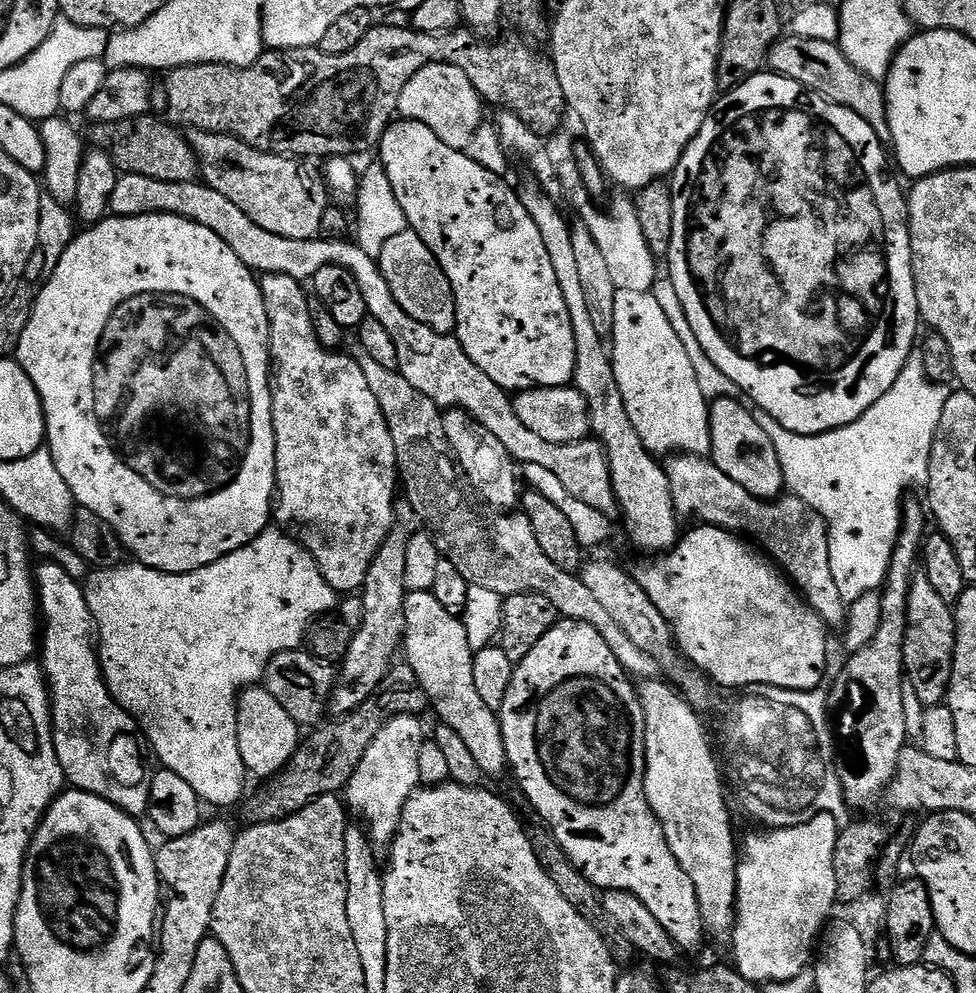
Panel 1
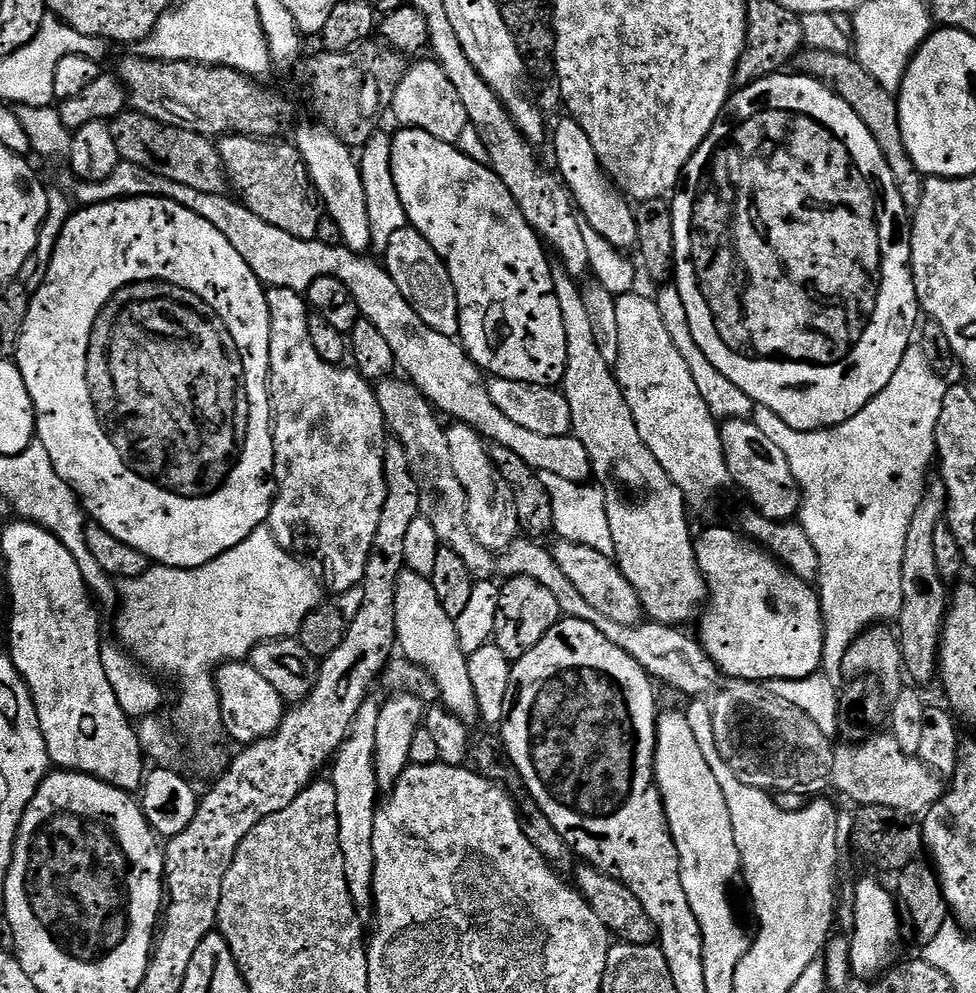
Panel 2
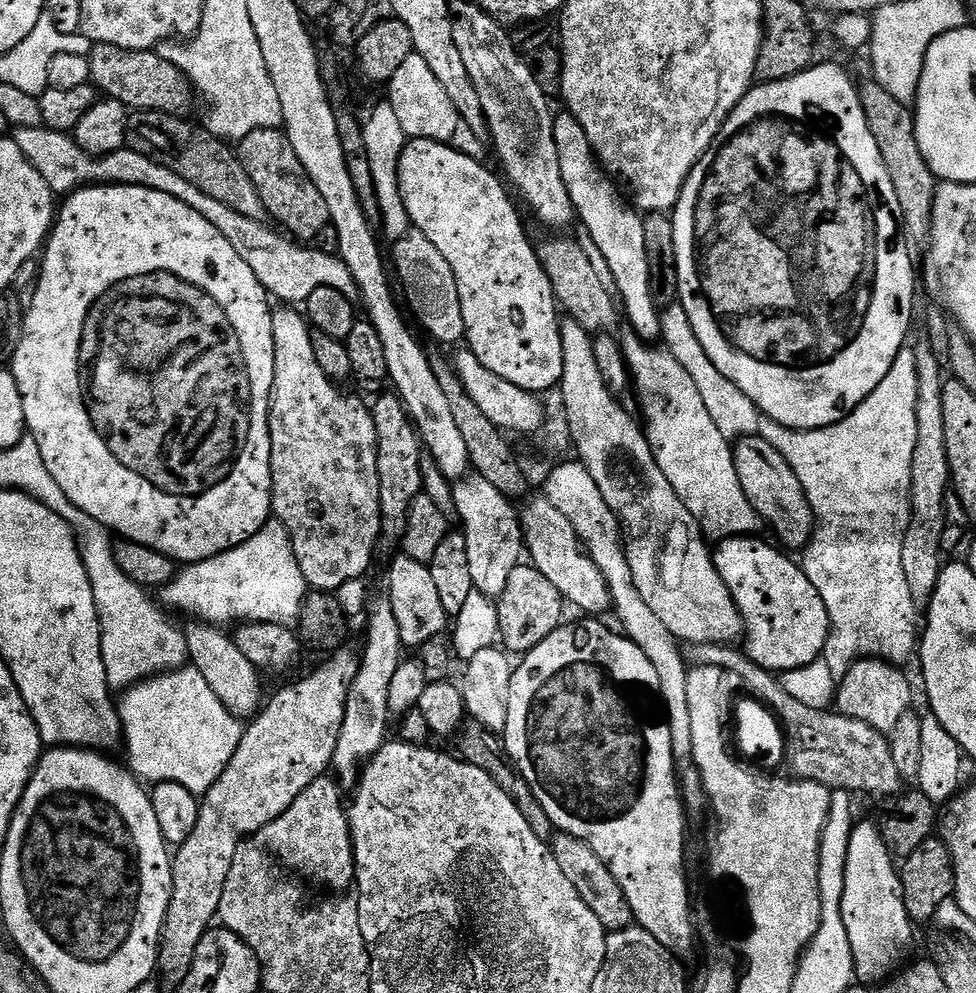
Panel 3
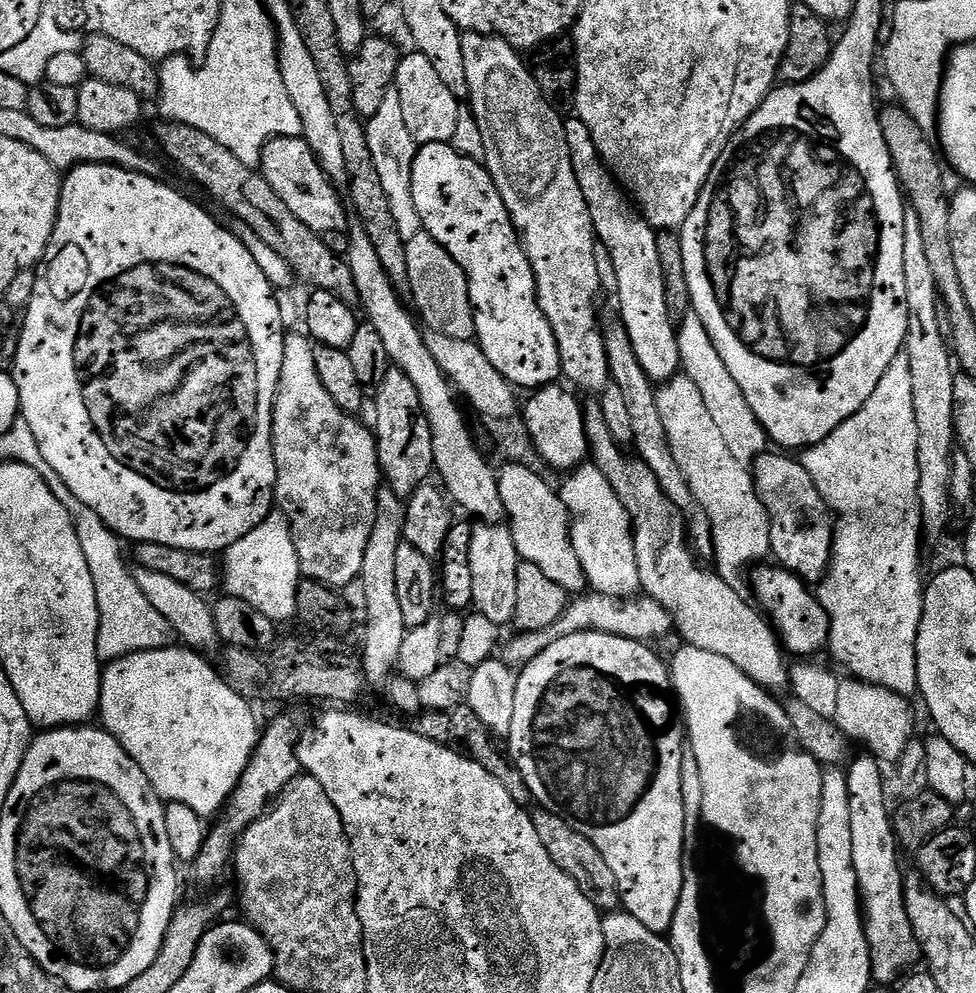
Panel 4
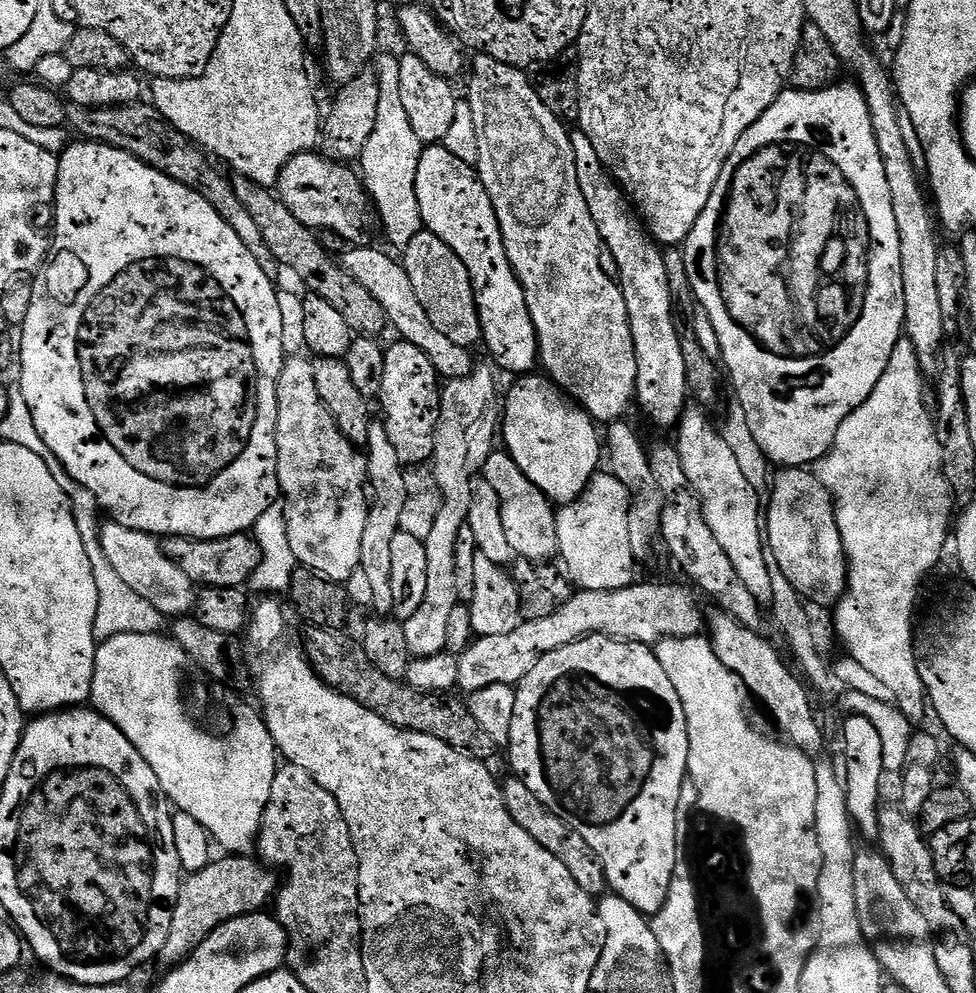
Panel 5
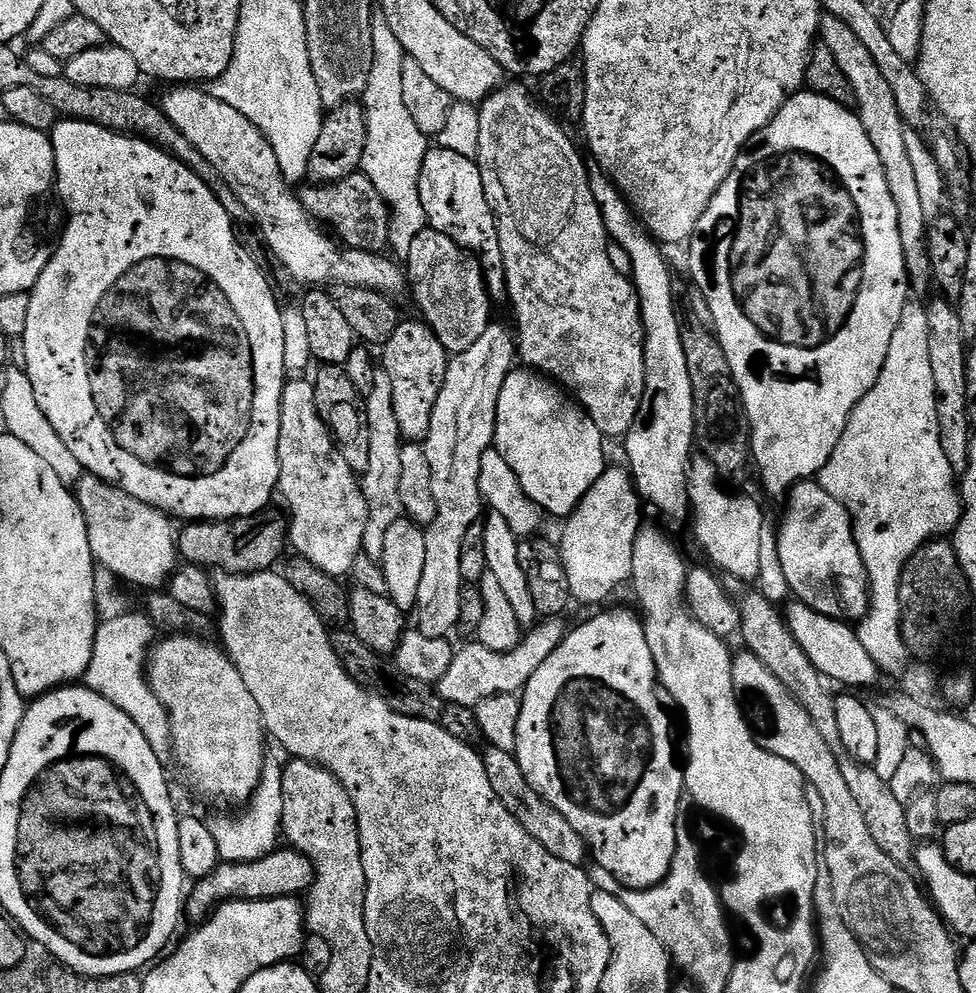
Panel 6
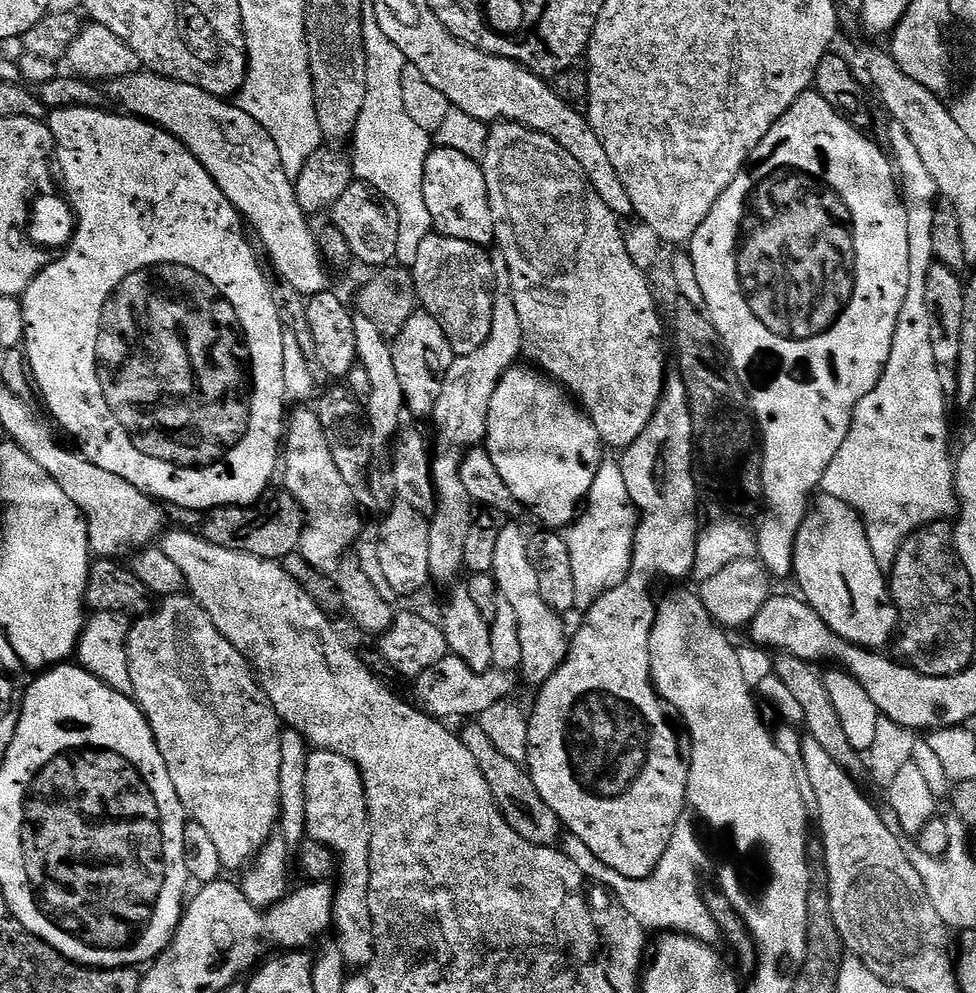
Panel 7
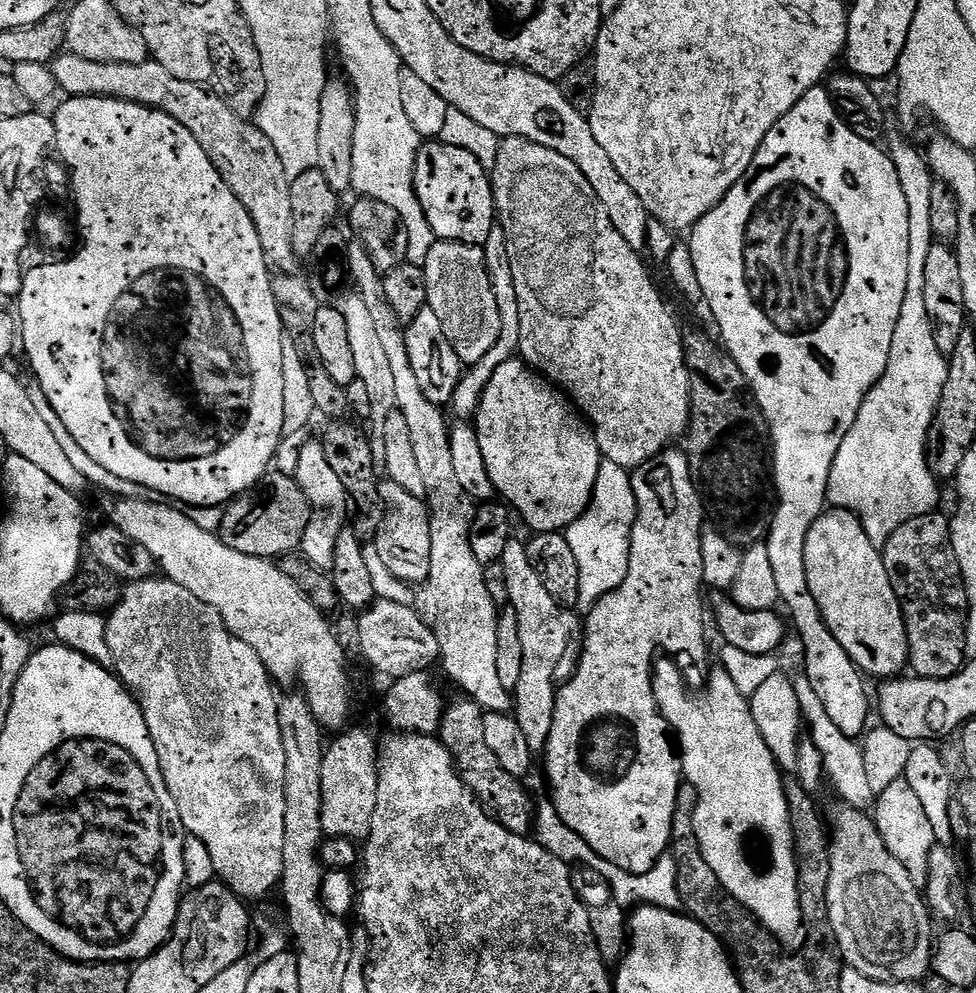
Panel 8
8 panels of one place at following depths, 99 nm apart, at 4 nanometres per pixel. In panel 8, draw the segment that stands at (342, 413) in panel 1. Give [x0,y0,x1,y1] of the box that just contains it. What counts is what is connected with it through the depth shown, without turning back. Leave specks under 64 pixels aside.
[294,439,350,570]

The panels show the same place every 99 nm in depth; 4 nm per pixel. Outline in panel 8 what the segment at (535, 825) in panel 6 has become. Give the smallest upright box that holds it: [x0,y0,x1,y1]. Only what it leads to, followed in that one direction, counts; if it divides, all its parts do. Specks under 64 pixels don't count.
[438,698,534,836]

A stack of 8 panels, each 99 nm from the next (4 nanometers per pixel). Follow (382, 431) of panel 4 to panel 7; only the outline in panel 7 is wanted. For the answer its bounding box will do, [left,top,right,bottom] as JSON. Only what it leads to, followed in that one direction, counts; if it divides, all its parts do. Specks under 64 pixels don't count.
[391,310,454,417]

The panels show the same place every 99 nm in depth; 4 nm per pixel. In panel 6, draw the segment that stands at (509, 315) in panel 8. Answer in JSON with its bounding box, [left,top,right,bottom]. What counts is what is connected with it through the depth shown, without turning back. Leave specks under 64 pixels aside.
[414,323,518,638]

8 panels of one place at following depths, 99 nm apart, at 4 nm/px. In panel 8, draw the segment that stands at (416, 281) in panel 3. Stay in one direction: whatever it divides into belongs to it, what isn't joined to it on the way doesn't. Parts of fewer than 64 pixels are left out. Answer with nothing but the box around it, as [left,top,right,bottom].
[422,240,502,365]

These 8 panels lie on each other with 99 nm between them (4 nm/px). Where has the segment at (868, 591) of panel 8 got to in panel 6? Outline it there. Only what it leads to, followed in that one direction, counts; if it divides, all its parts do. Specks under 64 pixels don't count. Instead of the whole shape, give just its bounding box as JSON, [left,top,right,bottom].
[777,479,870,622]

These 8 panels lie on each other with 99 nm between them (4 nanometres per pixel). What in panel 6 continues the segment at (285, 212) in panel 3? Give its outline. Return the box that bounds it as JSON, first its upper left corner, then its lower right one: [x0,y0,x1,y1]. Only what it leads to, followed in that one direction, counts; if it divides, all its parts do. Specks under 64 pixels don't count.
[299,174,392,253]

